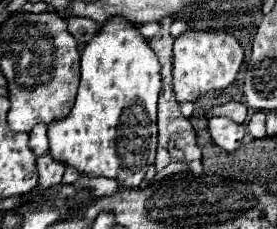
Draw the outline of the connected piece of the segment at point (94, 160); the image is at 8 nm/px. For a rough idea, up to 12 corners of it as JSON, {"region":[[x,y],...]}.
{"region":[[110,18],[82,50],[54,158],[138,188],[160,62]]}

